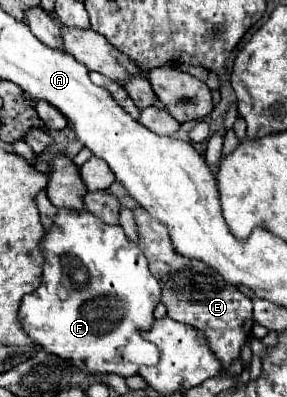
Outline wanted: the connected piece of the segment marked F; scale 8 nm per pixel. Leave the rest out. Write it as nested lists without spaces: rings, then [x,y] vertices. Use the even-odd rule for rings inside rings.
[[[58,209],[58,215],[54,219],[54,227],[50,231],[46,231],[46,237],[44,237],[44,243],[40,245],[42,253],[44,253],[44,275],[42,275],[42,283],[40,287],[30,293],[30,295],[24,295],[22,299],[22,305],[20,305],[20,323],[24,327],[24,331],[42,347],[46,349],[48,353],[54,353],[56,357],[64,357],[66,361],[70,361],[74,367],[78,367],[80,371],[88,373],[88,375],[120,375],[120,377],[132,377],[132,375],[138,375],[138,369],[144,367],[144,365],[158,365],[160,361],[160,353],[154,345],[150,345],[142,335],[140,331],[148,331],[154,323],[154,307],[160,303],[160,285],[158,281],[154,279],[154,275],[150,273],[148,269],[148,261],[144,257],[144,253],[140,251],[140,247],[132,241],[128,241],[128,237],[124,235],[124,229],[120,225],[106,225],[102,219],[98,219],[96,215],[88,213],[88,211],[82,211],[82,213],[74,213],[74,211],[68,211],[68,209]]]

